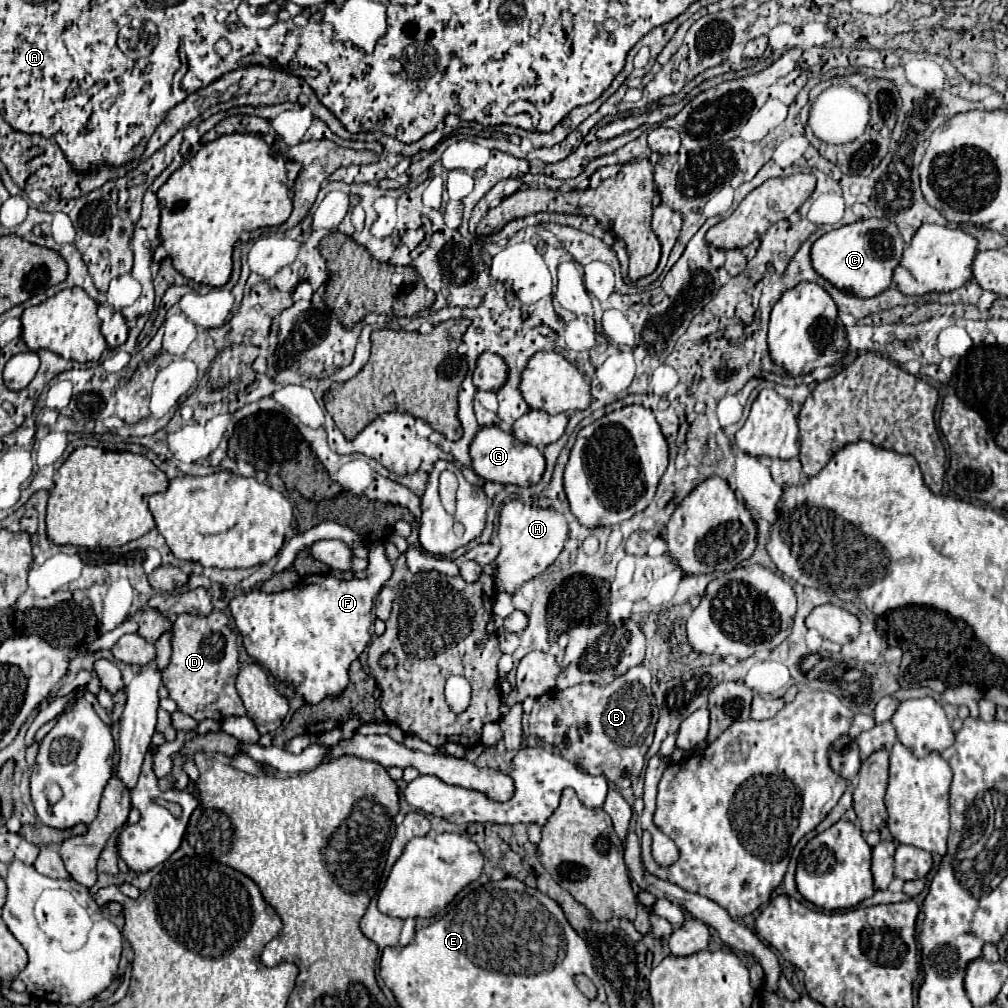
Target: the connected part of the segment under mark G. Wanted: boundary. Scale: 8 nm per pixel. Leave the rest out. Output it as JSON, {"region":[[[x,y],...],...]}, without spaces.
{"region":[[[491,424],[483,426],[475,440],[471,442],[471,460],[473,460],[473,470],[491,482],[501,482],[501,484],[517,484],[517,486],[531,486],[537,484],[545,472],[545,456],[541,450],[537,450],[531,444],[521,444],[515,440],[511,432],[505,432],[501,426]]]}

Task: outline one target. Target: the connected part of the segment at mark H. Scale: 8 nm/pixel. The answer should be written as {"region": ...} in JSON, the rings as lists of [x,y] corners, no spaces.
{"region":[[[507,500],[499,514],[497,534],[501,540],[501,552],[495,560],[497,562],[495,586],[497,590],[515,592],[521,588],[521,584],[543,574],[555,562],[555,558],[561,554],[569,538],[569,526],[565,516],[555,508],[539,508],[523,504],[519,500]]]}

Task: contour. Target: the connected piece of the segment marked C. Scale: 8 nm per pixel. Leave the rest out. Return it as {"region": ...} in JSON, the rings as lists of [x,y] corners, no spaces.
{"region":[[[871,216],[823,234],[811,248],[811,262],[815,272],[835,288],[859,298],[871,298],[891,286],[903,250],[905,242],[897,224]]]}

